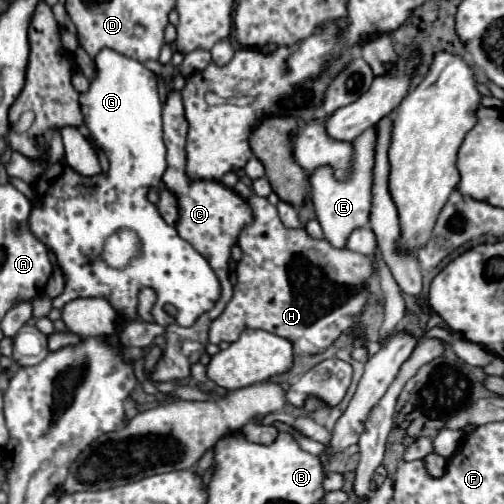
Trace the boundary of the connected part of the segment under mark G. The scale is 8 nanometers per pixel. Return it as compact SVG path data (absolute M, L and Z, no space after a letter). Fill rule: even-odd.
M101 49L95 57L95 69L97 77L91 81L91 87L87 93L80 93L79 103L83 112L84 124L90 132L90 142L96 149L103 149L109 157L109 173L107 177L81 177L65 163L53 163L41 177L37 185L43 185L47 189L47 195L41 195L41 205L33 207L29 217L29 229L35 233L37 239L41 239L53 253L57 255L57 261L65 275L65 291L53 299L53 307L63 309L69 301L77 297L105 297L115 311L121 315L123 321L137 319L137 295L143 287L151 287L157 293L155 301L155 323L169 325L193 325L193 321L209 311L219 293L219 281L213 273L211 265L197 253L185 239L177 237L175 227L167 225L163 217L157 213L155 205L147 201L147 191L151 185L159 185L163 171L167 167L165 163L165 145L163 145L163 131L161 131L161 99L159 99L159 87L157 87L157 75L145 69L139 61L125 57L113 49ZM123 229L131 229L137 233L139 239L143 239L143 255L137 259L131 259L131 263L123 269L111 267L103 259L103 245L105 239L109 239L113 233L119 233ZM171 303L177 309L177 317L169 317L163 307Z

